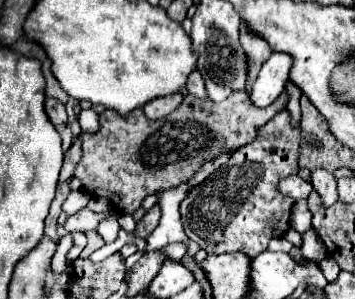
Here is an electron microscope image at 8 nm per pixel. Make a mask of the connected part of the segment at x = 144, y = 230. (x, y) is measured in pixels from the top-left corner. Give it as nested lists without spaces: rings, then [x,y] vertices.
[[[155,204],[151,210],[147,210],[145,212],[145,216],[137,222],[137,228],[135,228],[135,232],[141,236],[141,238],[147,238],[151,232],[153,232],[153,228],[157,226],[157,220],[161,218],[161,208],[159,208],[159,204]]]

